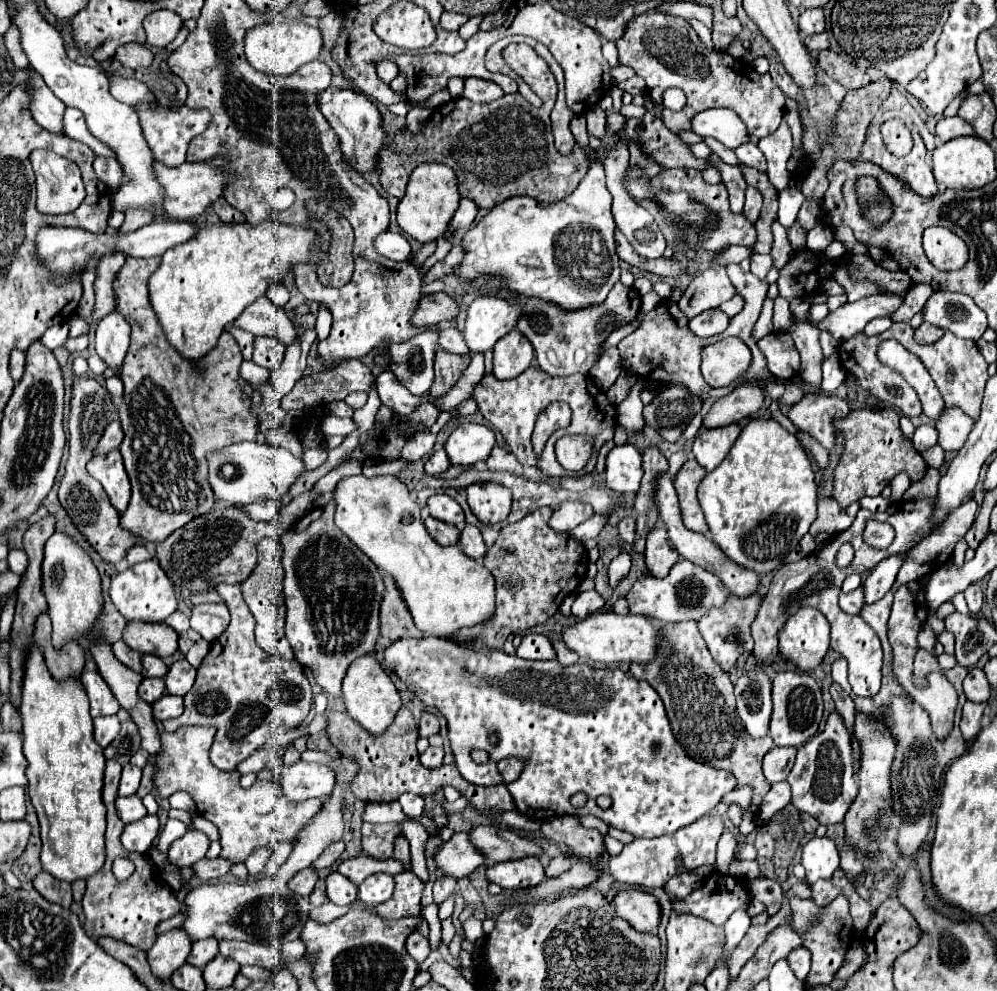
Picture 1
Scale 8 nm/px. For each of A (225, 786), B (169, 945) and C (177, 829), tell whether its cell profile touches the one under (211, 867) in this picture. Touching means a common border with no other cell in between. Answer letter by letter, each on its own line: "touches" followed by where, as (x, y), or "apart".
A: touches (227, 858)
B: apart
C: apart

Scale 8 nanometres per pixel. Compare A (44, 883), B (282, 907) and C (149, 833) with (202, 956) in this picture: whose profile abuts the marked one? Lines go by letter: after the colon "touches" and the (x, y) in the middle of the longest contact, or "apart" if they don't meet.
A: apart
B: touches (207, 938)
C: apart

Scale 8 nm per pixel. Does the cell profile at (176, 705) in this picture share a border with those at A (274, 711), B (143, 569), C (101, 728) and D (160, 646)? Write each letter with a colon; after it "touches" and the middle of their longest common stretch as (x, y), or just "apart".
A: touches (177, 716)
B: apart
C: apart
D: apart

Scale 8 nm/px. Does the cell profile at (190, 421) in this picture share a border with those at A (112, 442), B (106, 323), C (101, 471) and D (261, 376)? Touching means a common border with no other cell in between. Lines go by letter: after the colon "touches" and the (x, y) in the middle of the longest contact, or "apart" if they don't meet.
A: touches (122, 430)
B: touches (130, 335)
C: touches (128, 480)
D: touches (239, 375)

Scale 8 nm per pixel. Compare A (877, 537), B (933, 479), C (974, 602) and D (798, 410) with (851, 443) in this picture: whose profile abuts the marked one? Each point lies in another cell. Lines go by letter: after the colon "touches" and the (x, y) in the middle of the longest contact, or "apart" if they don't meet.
A: apart
B: touches (922, 477)
C: apart
D: touches (840, 419)

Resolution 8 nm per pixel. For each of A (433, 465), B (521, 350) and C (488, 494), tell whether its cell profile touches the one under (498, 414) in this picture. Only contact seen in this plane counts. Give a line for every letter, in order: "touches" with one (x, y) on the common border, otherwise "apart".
A: apart
B: touches (511, 378)
C: apart

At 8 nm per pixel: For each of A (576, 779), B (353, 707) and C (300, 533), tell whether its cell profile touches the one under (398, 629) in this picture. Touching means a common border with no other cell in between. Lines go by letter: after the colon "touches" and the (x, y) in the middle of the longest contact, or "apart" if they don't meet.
A: touches (407, 637)
B: apart
C: touches (380, 605)

